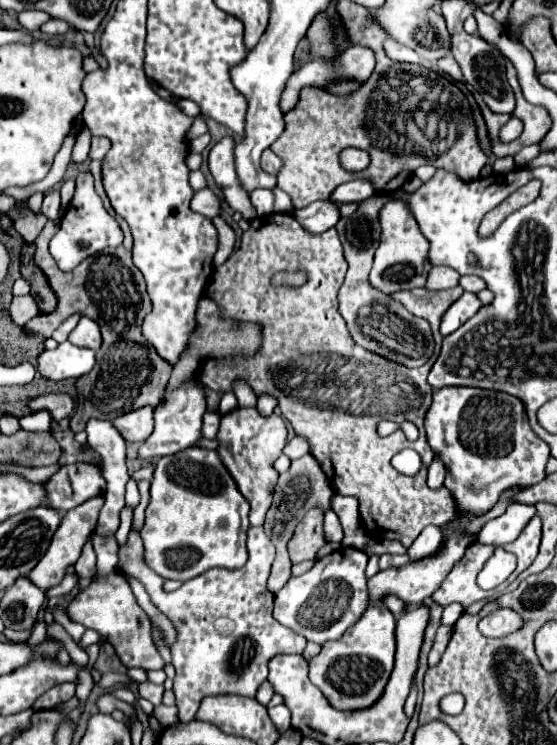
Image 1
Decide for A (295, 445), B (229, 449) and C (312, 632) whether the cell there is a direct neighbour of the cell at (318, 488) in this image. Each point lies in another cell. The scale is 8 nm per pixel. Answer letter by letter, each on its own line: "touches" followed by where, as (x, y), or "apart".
A: touches (300, 456)
B: touches (272, 499)
C: touches (284, 584)

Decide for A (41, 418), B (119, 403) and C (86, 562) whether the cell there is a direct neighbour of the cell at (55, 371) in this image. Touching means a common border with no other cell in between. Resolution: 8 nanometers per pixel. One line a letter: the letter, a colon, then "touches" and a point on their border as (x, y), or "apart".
A: apart
B: touches (90, 368)
C: apart

